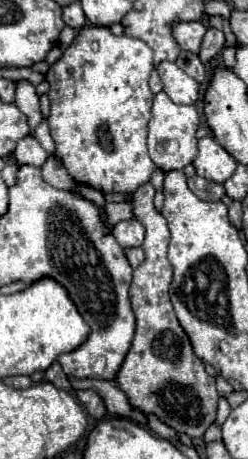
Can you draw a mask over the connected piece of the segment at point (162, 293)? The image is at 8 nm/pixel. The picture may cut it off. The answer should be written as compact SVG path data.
M147 182L137 188L131 202L135 208L135 218L141 220L147 230L143 242L145 262L133 270L129 298L137 328L131 350L117 374L117 384L135 408L143 410L145 414L155 414L163 424L187 434L189 438L201 438L215 422L219 392L215 388L215 378L205 372L203 362L195 356L189 336L181 328L169 300L169 286L173 280L173 266L167 260L169 228L167 220L153 208L153 196L155 188Z

